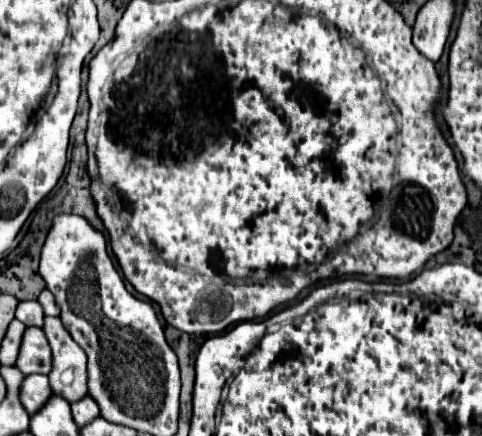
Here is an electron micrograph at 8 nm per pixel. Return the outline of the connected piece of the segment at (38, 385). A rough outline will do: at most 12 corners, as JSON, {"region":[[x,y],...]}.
{"region":[[27,375],[19,399],[29,415],[49,395],[47,375]]}

